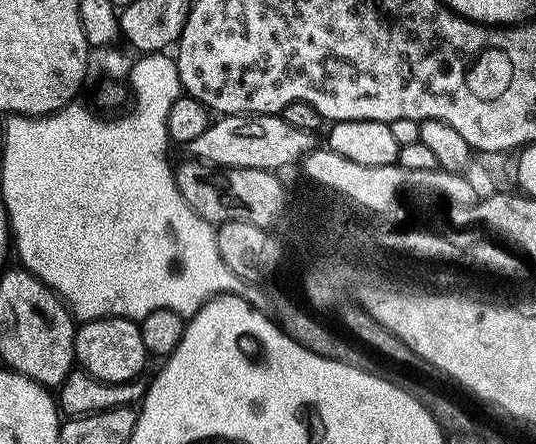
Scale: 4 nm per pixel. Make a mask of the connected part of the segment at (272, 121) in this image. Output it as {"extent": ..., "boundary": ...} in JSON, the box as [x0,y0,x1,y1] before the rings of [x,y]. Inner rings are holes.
{"extent":[188,115,315,173],"boundary":[[[228,115],[211,122],[210,127],[196,141],[188,144],[193,158],[219,169],[260,169],[282,173],[285,167],[301,164],[315,150],[315,132],[293,128],[276,115]]]}

